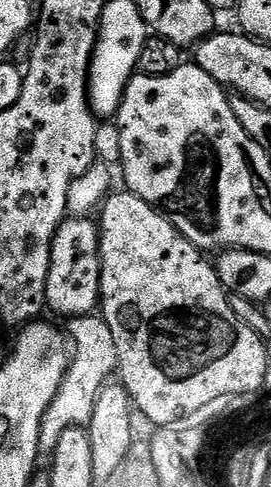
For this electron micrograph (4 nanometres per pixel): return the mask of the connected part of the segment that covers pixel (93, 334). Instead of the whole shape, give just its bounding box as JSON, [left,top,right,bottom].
[38,314,118,456]

